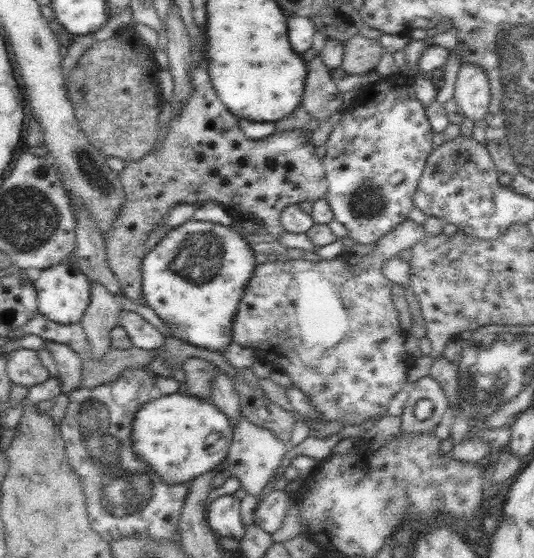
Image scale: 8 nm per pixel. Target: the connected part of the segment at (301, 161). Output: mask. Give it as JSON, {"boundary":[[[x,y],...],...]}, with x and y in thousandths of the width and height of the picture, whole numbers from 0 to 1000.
{"boundary":[[[360,120],[360,168],[348,179],[337,204],[316,219],[315,240],[303,253],[303,267],[287,265],[262,287],[238,292],[221,317],[227,317],[232,335],[234,360],[227,369],[223,389],[212,407],[197,419],[197,450],[200,471],[223,502],[234,530],[251,543],[272,545],[268,536],[264,477],[270,457],[279,450],[273,441],[279,419],[305,398],[324,369],[333,364],[408,362],[423,371],[440,389],[468,387],[474,396],[489,401],[498,416],[521,427],[536,416],[526,400],[526,380],[543,366],[579,358],[597,360],[612,351],[614,330],[610,324],[605,287],[592,278],[577,231],[551,231],[519,237],[487,251],[464,249],[446,226],[446,213],[412,181],[403,158],[393,145],[388,125]]]}

